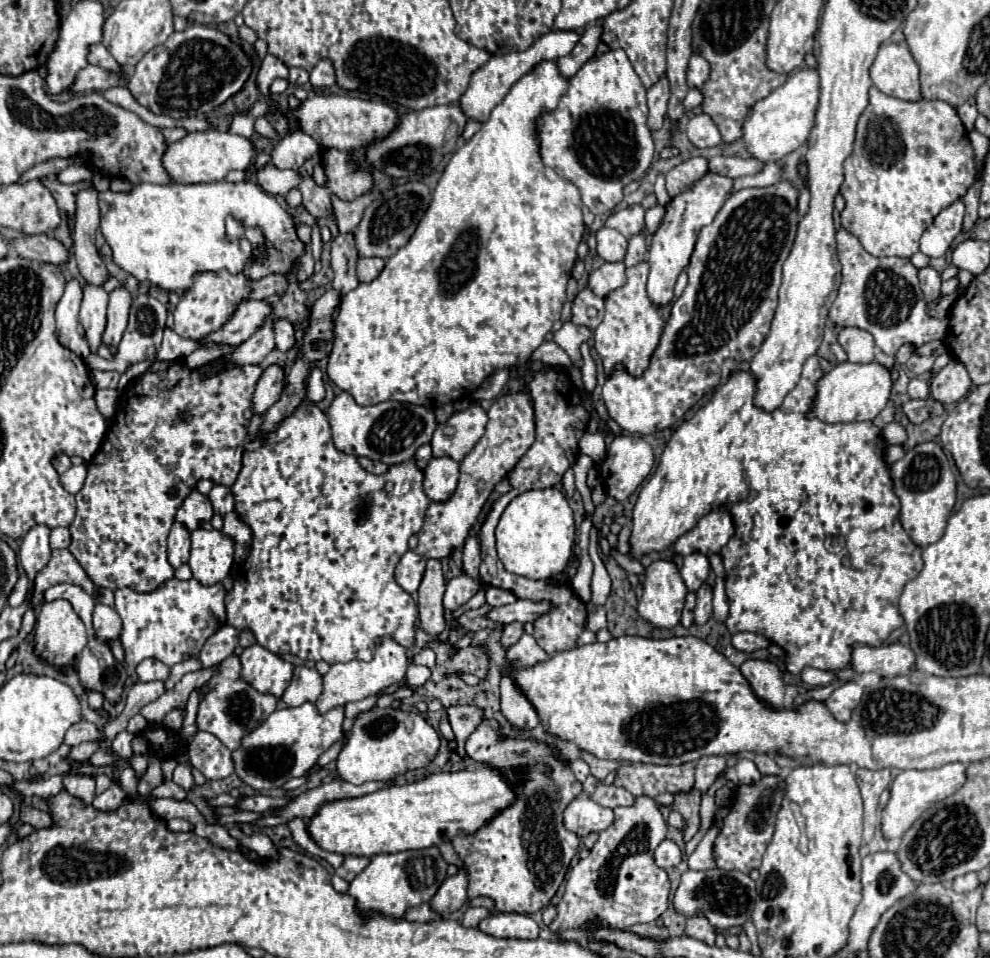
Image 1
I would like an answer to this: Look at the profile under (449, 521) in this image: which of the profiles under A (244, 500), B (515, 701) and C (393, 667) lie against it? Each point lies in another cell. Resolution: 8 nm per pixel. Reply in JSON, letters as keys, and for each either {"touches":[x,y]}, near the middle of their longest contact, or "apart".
{"A":{"touches":[424,517]},"B":"apart","C":"apart"}

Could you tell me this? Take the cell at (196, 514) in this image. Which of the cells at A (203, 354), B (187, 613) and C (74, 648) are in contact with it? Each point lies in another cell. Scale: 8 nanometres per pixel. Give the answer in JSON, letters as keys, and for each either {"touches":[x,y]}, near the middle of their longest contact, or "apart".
{"A":"apart","B":"apart","C":"apart"}

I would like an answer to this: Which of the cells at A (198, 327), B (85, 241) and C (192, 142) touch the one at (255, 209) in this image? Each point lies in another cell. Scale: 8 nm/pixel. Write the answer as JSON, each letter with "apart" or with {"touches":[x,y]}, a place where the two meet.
{"A":{"touches":[219,272]},"B":{"touches":[99,210]},"C":{"touches":[198,183]}}

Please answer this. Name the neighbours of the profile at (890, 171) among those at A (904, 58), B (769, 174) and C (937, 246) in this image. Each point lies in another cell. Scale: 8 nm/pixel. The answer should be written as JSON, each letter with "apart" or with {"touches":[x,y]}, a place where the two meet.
{"A":{"touches":[895,96]},"B":"apart","C":{"touches":[932,221]}}

